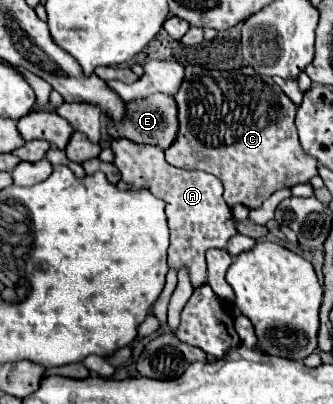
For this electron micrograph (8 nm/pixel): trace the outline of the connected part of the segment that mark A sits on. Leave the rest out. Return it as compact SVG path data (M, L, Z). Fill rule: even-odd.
M113 140L111 148L115 152L115 166L119 168L123 180L133 186L133 190L149 188L157 198L165 202L165 214L171 230L171 246L169 246L169 266L171 268L189 268L189 276L193 288L205 282L205 252L209 248L227 246L229 238L237 234L235 218L231 208L223 200L223 184L213 174L205 174L199 170L179 170L167 164L163 152L159 148L137 146L129 140Z

